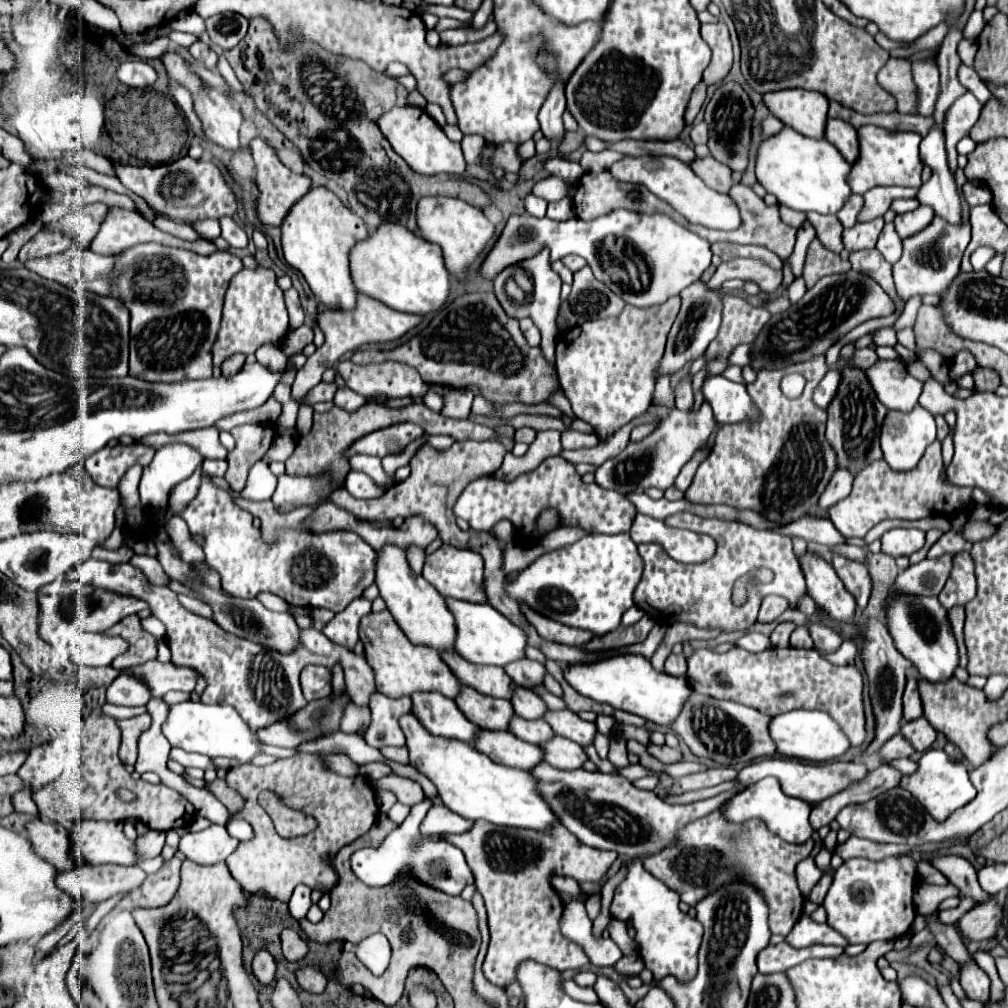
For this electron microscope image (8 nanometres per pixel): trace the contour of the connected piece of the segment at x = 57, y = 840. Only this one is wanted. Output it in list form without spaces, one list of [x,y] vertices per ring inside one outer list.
[[[35,818],[35,822],[27,822],[27,840],[39,858],[51,862],[57,870],[75,868],[75,860],[69,852],[69,832],[43,818]]]

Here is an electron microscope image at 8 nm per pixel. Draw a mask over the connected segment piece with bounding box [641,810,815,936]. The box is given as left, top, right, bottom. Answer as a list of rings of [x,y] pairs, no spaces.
[[[719,810],[691,822],[687,830],[683,830],[683,838],[679,838],[679,846],[671,846],[671,850],[663,850],[663,854],[655,854],[651,858],[643,858],[645,870],[649,870],[655,878],[665,882],[671,890],[675,890],[683,902],[695,906],[705,894],[711,890],[719,890],[723,882],[731,882],[731,878],[741,878],[741,882],[751,882],[757,886],[759,894],[767,898],[769,906],[769,928],[773,934],[787,936],[803,910],[803,894],[797,888],[795,866],[813,852],[815,840],[809,838],[803,844],[783,842],[777,834],[773,836],[763,822],[747,822],[747,834],[735,834],[735,826],[719,814]]]

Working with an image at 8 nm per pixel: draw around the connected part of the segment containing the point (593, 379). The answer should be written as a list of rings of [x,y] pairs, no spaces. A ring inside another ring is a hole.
[[[673,296],[665,304],[655,306],[655,308],[635,308],[627,304],[621,316],[617,318],[589,320],[577,328],[565,330],[565,336],[563,332],[559,334],[557,350],[555,350],[555,366],[559,372],[561,386],[565,390],[565,396],[571,402],[575,416],[595,426],[599,438],[613,434],[617,428],[645,414],[645,410],[649,408],[653,400],[653,390],[655,390],[655,380],[653,380],[655,370],[665,352],[665,340],[679,312],[679,304],[681,304],[679,296]]]

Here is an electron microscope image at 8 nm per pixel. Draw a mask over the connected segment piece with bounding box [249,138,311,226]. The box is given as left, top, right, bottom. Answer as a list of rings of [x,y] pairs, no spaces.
[[[253,138],[249,142],[249,148],[251,148],[251,156],[255,160],[255,186],[259,188],[259,196],[257,196],[257,218],[263,222],[263,224],[269,224],[269,226],[281,226],[283,218],[287,216],[289,208],[301,198],[307,194],[307,190],[311,188],[311,180],[305,176],[305,174],[295,174],[291,172],[277,156],[275,156],[275,150],[261,138]]]

